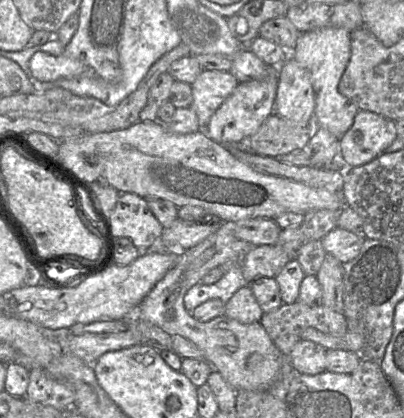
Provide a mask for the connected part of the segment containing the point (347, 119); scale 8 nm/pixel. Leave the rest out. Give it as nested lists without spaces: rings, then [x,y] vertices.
[[[324,27],[301,33],[289,56],[307,70],[315,93],[314,116],[318,126],[339,140],[350,129],[359,111],[357,105],[338,91],[338,83],[351,56],[350,32],[344,28]]]

